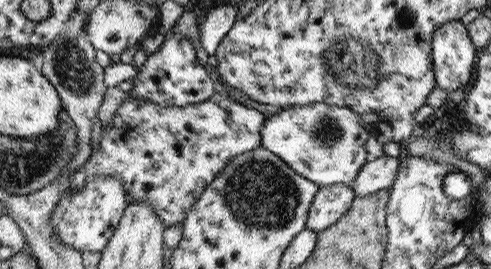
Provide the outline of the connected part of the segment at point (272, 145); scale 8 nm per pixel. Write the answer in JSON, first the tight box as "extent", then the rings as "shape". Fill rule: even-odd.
{"extent":[261,102,378,188],"shape":[[[313,102],[302,107],[287,107],[264,122],[261,130],[261,146],[278,155],[278,158],[289,163],[298,174],[317,183],[320,188],[334,184],[352,184],[367,161],[365,141],[369,136],[376,138],[378,135],[375,125],[360,125],[361,122],[362,115],[346,107],[334,107],[323,102]]]}

